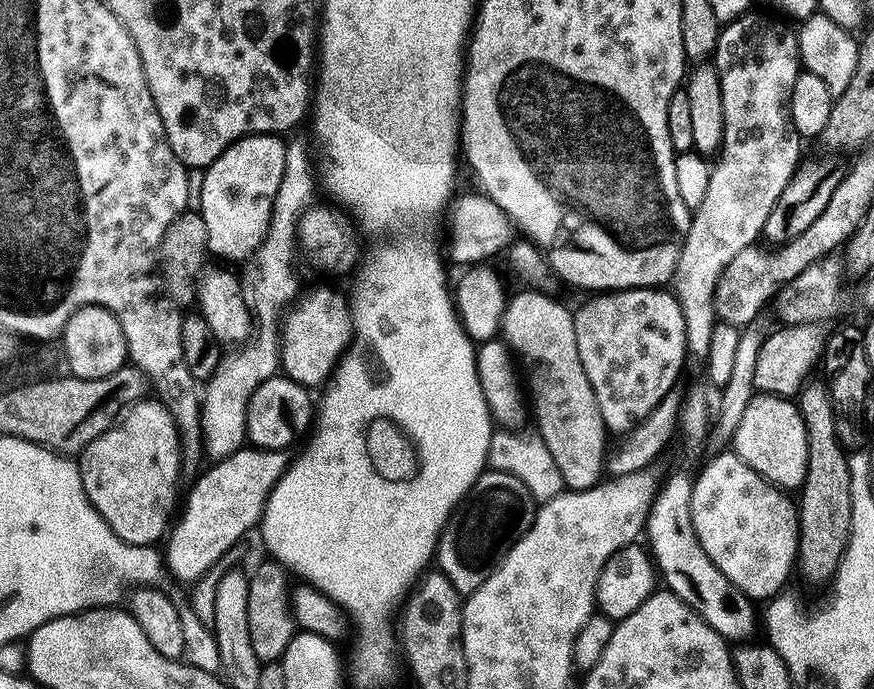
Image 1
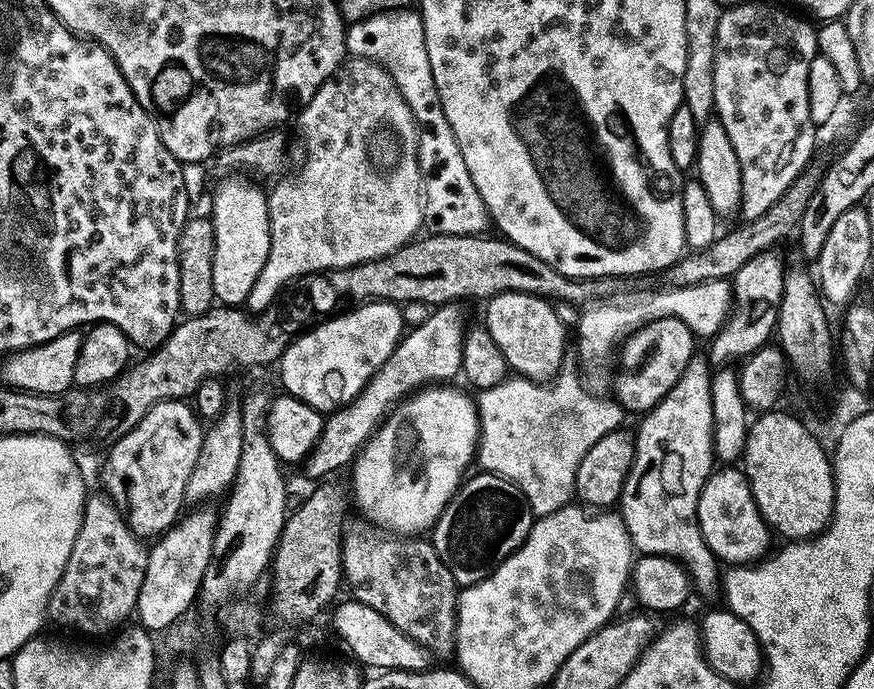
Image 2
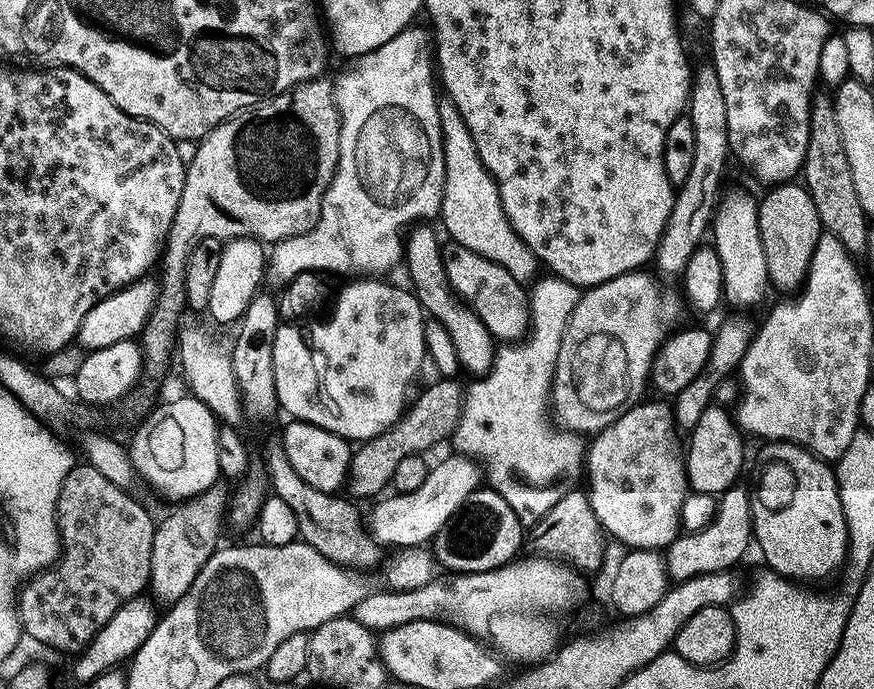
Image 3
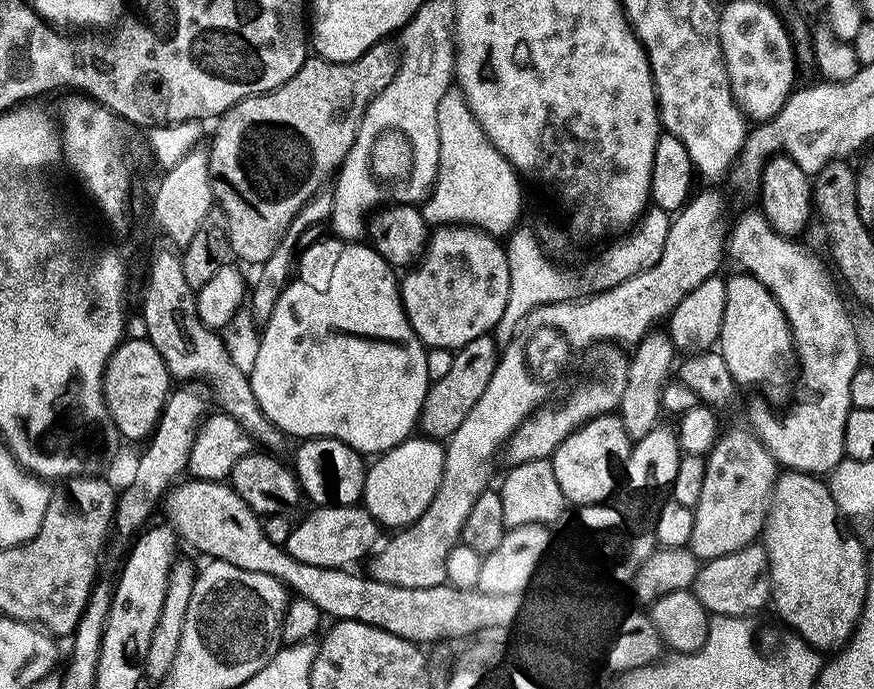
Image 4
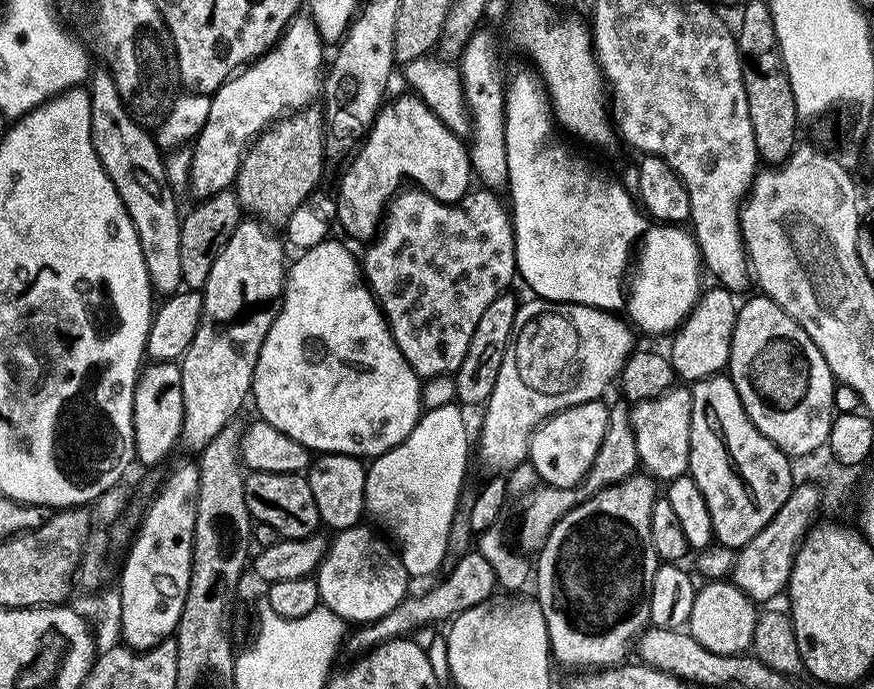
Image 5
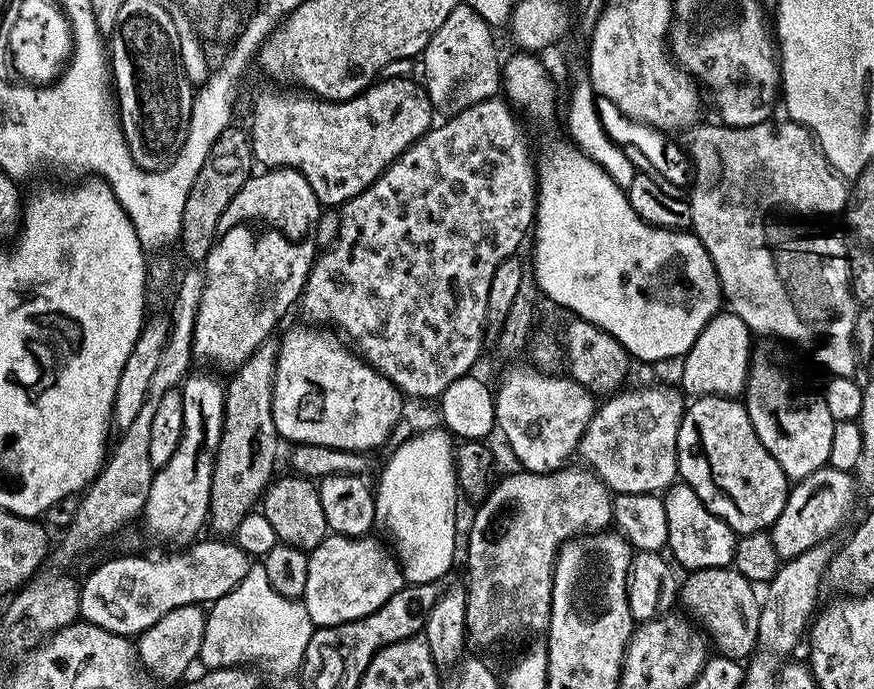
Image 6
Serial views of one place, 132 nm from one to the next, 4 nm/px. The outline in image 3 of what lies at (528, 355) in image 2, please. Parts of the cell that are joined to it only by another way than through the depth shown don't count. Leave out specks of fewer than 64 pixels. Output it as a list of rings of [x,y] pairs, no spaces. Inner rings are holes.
[[[453,243],[452,248],[445,247],[444,269],[448,275],[448,281],[452,287],[452,291],[464,301],[468,307],[474,310],[474,314],[478,314],[478,318],[482,318],[482,322],[486,326],[486,330],[490,330],[490,334],[495,336],[500,342],[519,342],[528,335],[530,331],[530,313],[528,311],[529,293],[526,291],[525,285],[516,280],[508,270],[500,265],[496,265],[492,261],[488,261],[481,254],[476,254],[473,250],[468,250],[462,245]]]

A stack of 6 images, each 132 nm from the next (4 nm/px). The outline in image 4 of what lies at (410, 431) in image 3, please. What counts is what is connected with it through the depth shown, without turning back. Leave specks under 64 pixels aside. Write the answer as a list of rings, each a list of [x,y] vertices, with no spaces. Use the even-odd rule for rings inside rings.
[[[491,335],[479,336],[474,338],[474,342],[466,342],[466,346],[455,349],[454,362],[450,365],[449,372],[428,385],[418,421],[419,431],[433,440],[447,441],[454,430],[462,426],[462,421],[469,416],[470,410],[474,410],[478,398],[486,394],[486,386],[490,386],[490,378],[494,378],[497,359],[498,344]]]

